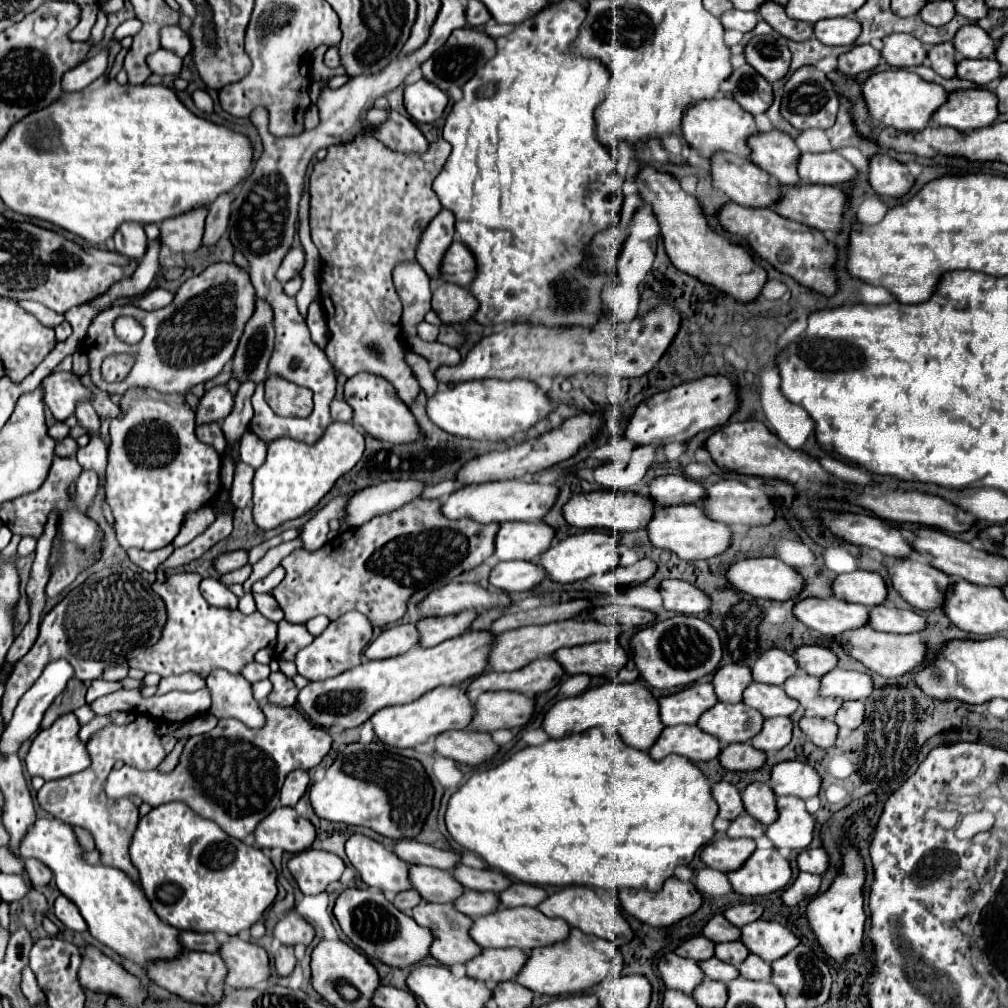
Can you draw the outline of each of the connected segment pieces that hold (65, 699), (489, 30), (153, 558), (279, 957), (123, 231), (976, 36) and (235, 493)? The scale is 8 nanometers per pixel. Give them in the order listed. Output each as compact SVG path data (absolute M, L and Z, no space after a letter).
M72 678L72 680L66 684L66 688L56 696L56 700L50 704L50 708L46 710L44 720L42 720L42 728L48 728L58 716L62 716L62 714L66 714L66 712L74 712L76 708L84 706L84 704L86 704L84 696L86 696L86 686L84 686L84 682Z
M492 19L484 26L484 31L490 37L497 39L507 36L515 28L515 25L498 24Z
M172 544L151 552L140 550L140 548L130 548L127 550L127 555L136 566L144 568L146 572L156 572L162 566L162 562L172 554L172 550L174 550Z
M278 946L276 954L274 954L274 962L276 962L276 972L278 972L280 976L292 974L292 970L294 970L294 966L296 966L294 946Z
M124 222L114 234L114 244L116 244L116 252L134 260L142 260L146 252L146 232L142 224Z
M966 24L956 32L956 38L952 40L956 50L964 58L994 58L996 52L996 42L980 30L980 26Z
M244 462L236 464L236 476L234 476L234 484L230 488L230 498L236 508L244 508L252 500L252 476L254 476L252 466L248 466Z

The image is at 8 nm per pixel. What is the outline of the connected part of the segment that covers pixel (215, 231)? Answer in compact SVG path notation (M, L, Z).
M234 192L220 194L212 206L208 206L208 218L206 218L206 232L202 244L212 246L220 240L220 236L226 232L228 218L230 218L230 204L234 202Z

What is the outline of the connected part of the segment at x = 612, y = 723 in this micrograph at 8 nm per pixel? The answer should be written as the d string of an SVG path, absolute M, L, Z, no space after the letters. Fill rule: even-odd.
M638 682L604 684L598 688L586 690L580 696L564 698L548 710L548 714L544 716L544 724L542 724L542 728L548 732L550 738L564 738L568 734L584 732L594 726L620 734L626 744L630 744L638 750L648 750L656 742L660 732L664 730L664 724L660 720L658 700L650 694L650 690L646 686L642 686Z

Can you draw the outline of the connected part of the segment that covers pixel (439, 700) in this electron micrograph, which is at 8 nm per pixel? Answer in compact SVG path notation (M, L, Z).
M440 686L410 704L382 708L370 720L374 724L374 732L380 742L394 748L414 748L446 730L468 728L472 718L474 718L474 704L468 698L468 694L458 686Z

